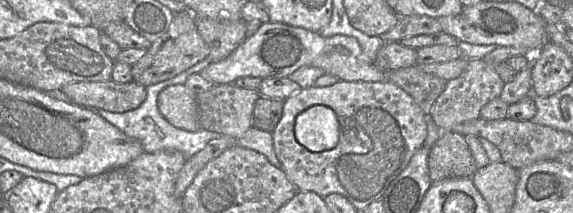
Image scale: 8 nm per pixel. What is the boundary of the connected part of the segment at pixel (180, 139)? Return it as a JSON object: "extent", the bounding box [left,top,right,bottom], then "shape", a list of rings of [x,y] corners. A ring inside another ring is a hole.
{"extent":[95,58,221,159],"shape":[[[205,58],[194,66],[178,74],[177,76],[159,82],[157,84],[146,87],[147,97],[145,101],[136,109],[123,112],[113,113],[105,110],[95,110],[102,118],[121,130],[125,135],[138,140],[144,152],[153,153],[161,150],[175,150],[182,153],[187,159],[190,159],[195,154],[203,150],[211,140],[221,138],[221,134],[204,129],[197,132],[188,132],[171,125],[159,112],[158,109],[158,96],[166,87],[178,84],[185,84],[187,79],[195,74],[203,71],[210,64],[210,59]]]}

